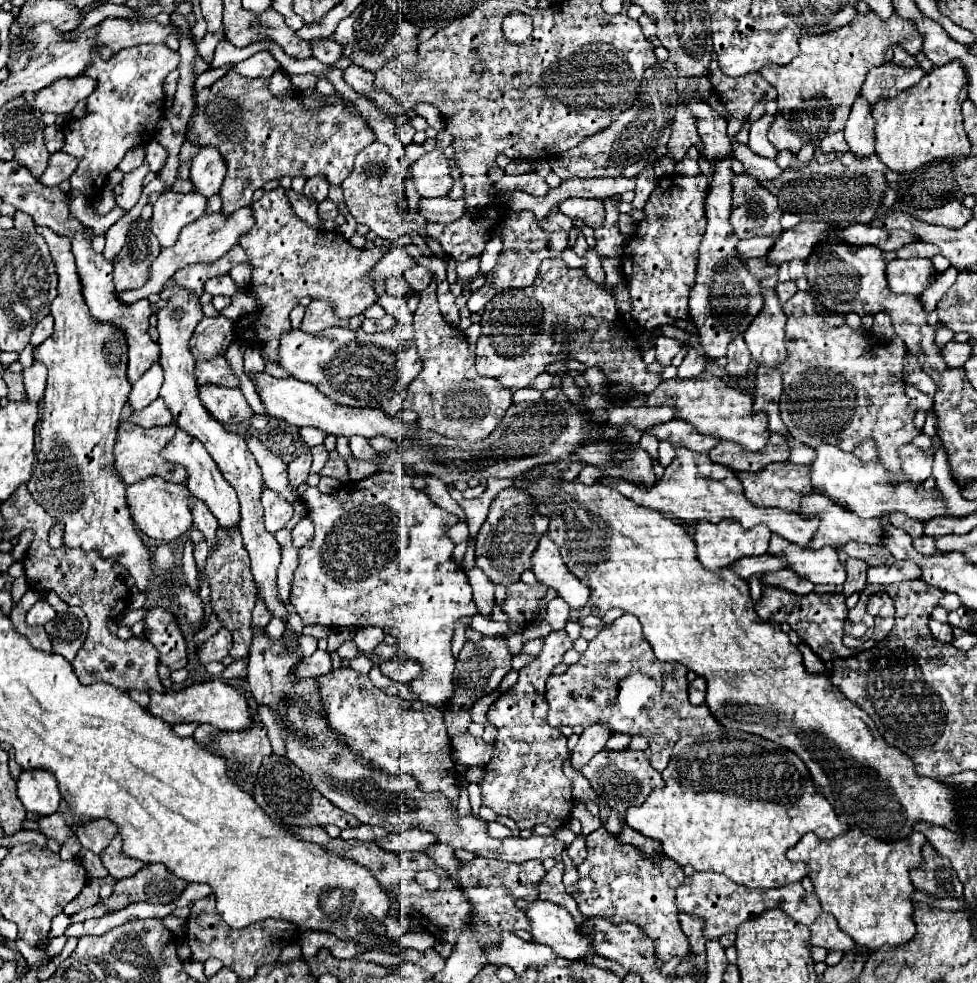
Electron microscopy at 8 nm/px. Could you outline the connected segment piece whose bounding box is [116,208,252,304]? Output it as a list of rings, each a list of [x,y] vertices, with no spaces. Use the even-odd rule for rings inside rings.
[[[250,208],[238,210],[238,214],[234,214],[234,218],[222,218],[222,214],[216,212],[216,214],[198,218],[190,226],[184,226],[182,232],[180,232],[180,236],[178,236],[178,242],[172,248],[162,248],[160,256],[152,262],[152,266],[150,266],[150,278],[144,282],[144,286],[140,290],[124,290],[124,292],[116,294],[118,300],[122,304],[134,304],[136,300],[148,298],[150,294],[158,294],[162,290],[164,282],[170,280],[176,270],[184,268],[184,266],[190,266],[190,264],[218,260],[222,254],[226,254],[226,250],[230,250],[230,246],[234,246],[238,242],[238,238],[246,230],[246,226],[252,226]]]

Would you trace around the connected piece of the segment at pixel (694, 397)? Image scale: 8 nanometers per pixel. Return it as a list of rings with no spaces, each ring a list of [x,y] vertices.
[[[703,372],[690,380],[678,382],[669,379],[662,382],[648,398],[648,406],[674,406],[676,416],[690,422],[698,432],[716,436],[720,440],[734,440],[740,446],[746,446],[746,450],[762,450],[768,444],[770,430],[768,430],[768,418],[766,412],[754,412],[752,410],[752,396],[746,394],[740,388],[732,388],[720,378],[716,378],[707,372]]]

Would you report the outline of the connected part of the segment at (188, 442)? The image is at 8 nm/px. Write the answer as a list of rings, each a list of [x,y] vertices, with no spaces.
[[[178,430],[176,436],[174,436],[174,442],[170,442],[170,446],[166,446],[166,450],[162,450],[162,456],[166,460],[170,460],[170,462],[178,462],[178,464],[186,466],[186,470],[190,474],[190,480],[186,484],[188,490],[210,508],[210,512],[216,516],[218,524],[224,530],[232,530],[232,528],[236,528],[240,524],[240,504],[238,504],[236,492],[224,480],[222,472],[216,466],[216,462],[212,460],[212,456],[206,452],[206,448],[202,446],[202,442],[198,438],[186,434],[184,430]]]

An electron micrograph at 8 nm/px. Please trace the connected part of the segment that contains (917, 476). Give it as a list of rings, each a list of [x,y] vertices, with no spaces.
[[[932,440],[930,450],[922,450],[914,444],[905,444],[899,448],[902,469],[912,478],[914,484],[922,484],[932,476],[934,452],[940,448],[940,440]]]

